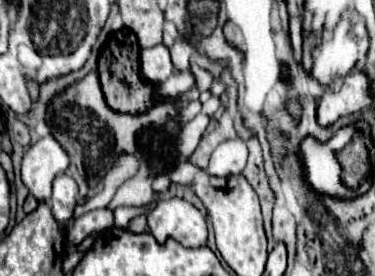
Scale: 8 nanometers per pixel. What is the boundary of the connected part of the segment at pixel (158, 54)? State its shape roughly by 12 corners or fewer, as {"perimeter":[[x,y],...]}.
{"perimeter":[[165,44],[141,52],[141,76],[163,82],[175,66]]}

